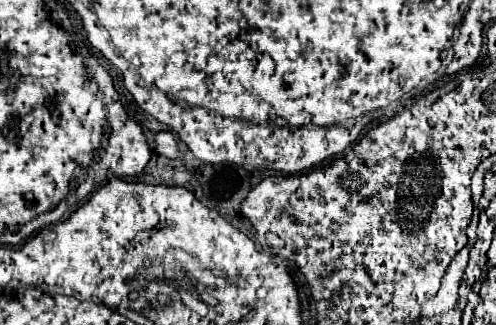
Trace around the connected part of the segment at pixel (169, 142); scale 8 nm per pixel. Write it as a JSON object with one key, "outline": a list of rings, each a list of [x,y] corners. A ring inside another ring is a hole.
{"outline":[[[160,131],[156,133],[154,137],[154,143],[156,143],[156,151],[164,157],[170,157],[170,159],[176,159],[180,157],[180,151],[178,151],[178,145],[176,145],[176,139],[170,131]]]}

